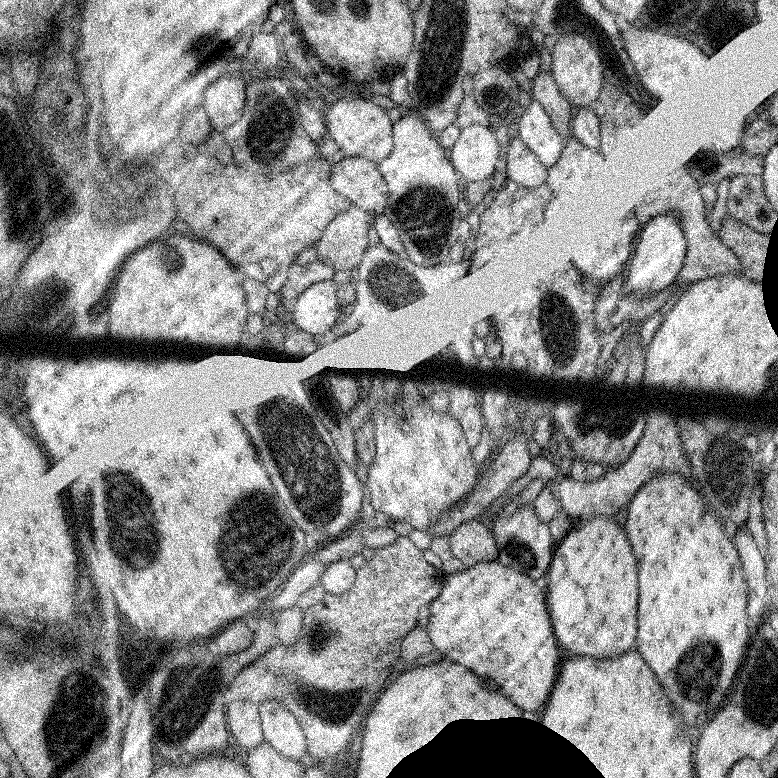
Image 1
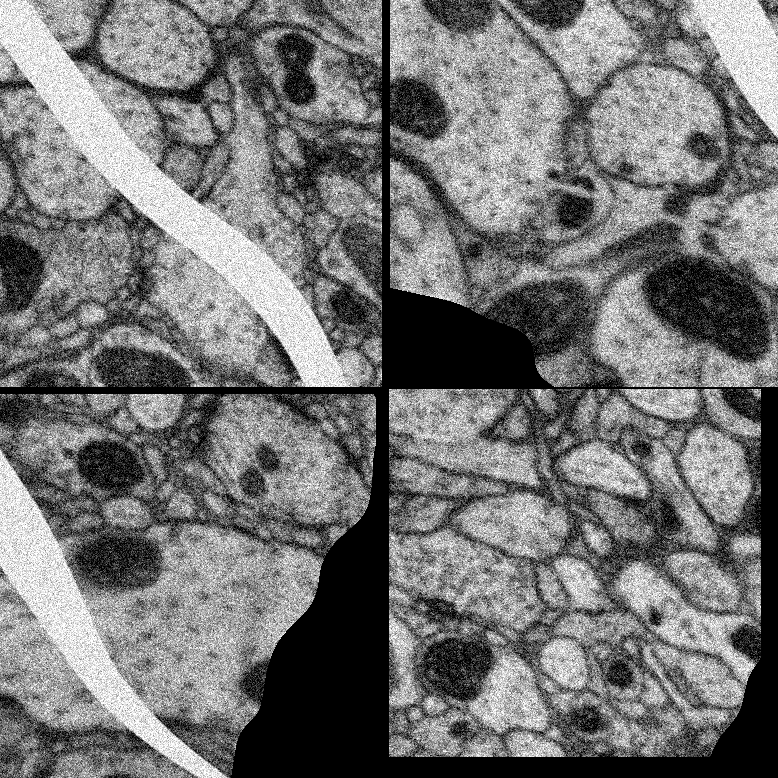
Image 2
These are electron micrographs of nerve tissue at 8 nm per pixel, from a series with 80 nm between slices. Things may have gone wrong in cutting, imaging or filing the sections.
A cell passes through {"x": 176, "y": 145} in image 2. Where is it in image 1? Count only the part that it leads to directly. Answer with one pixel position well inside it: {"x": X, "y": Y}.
{"x": 473, "y": 545}

